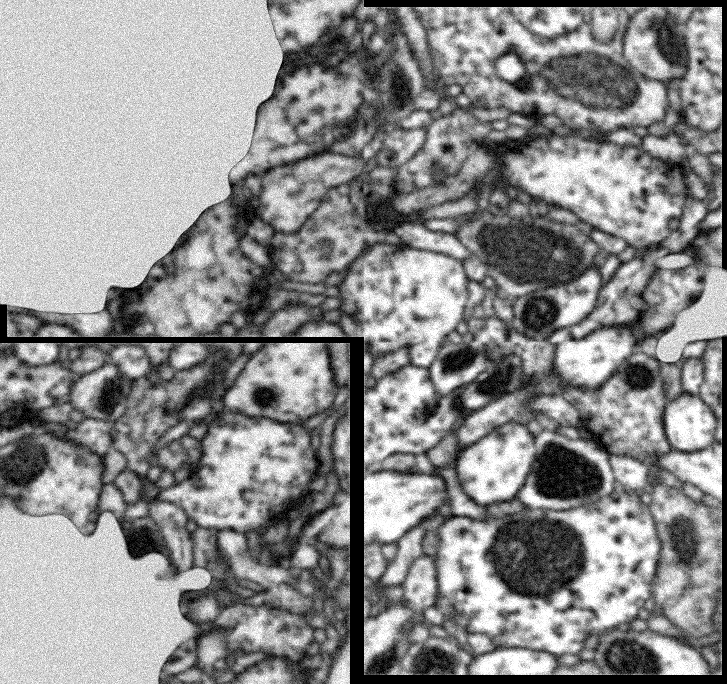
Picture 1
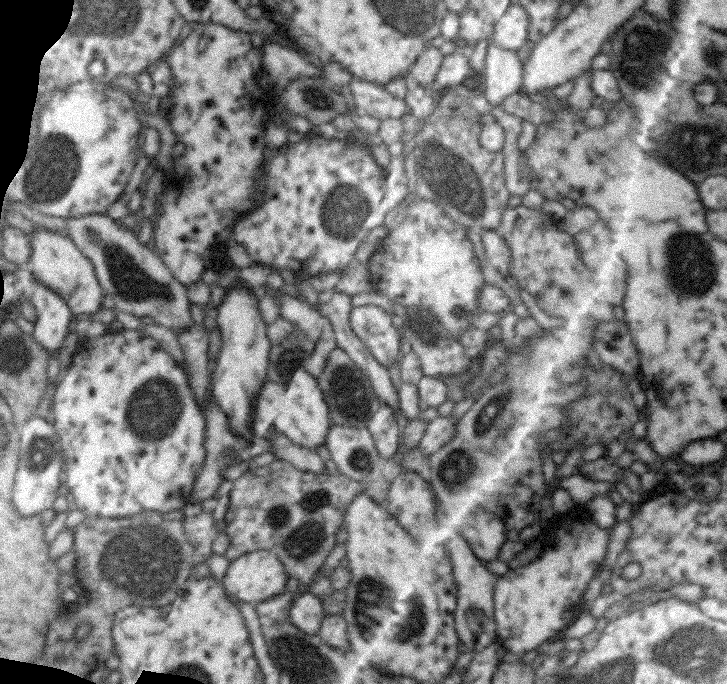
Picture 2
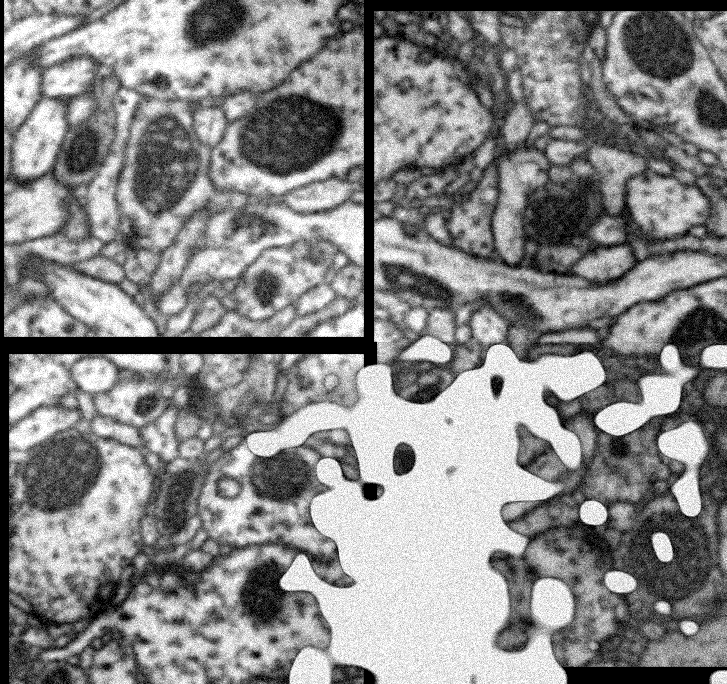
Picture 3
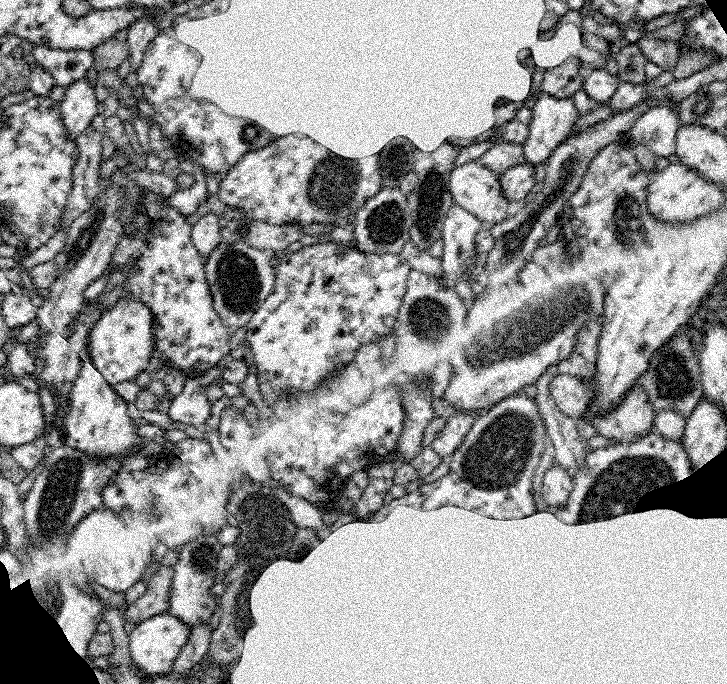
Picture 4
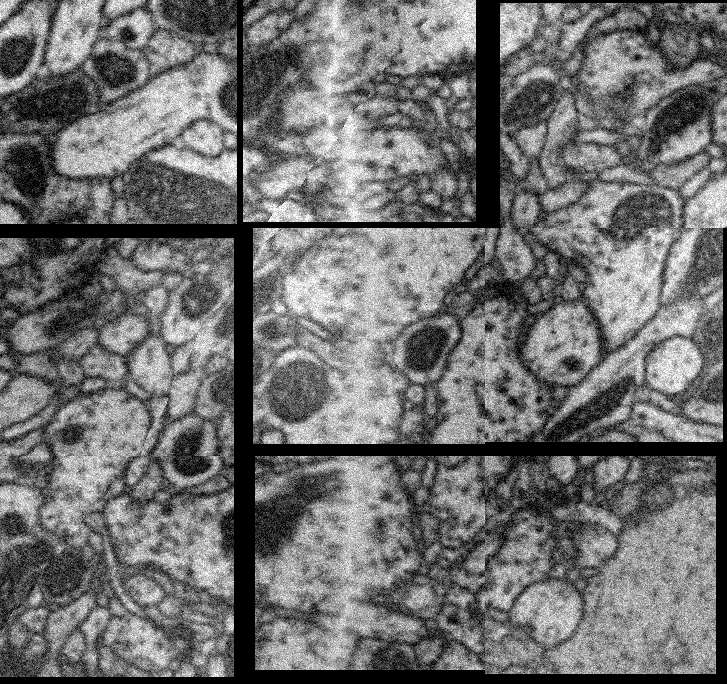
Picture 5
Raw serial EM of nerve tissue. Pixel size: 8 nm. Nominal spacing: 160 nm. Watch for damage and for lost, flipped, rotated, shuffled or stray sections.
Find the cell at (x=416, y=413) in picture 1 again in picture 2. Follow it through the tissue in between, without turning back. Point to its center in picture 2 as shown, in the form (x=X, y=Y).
(x=372, y=327)

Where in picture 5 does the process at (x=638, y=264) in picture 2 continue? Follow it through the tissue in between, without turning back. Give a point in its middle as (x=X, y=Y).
(x=396, y=44)

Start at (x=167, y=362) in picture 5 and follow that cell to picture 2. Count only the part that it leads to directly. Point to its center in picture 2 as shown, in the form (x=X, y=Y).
(x=569, y=51)

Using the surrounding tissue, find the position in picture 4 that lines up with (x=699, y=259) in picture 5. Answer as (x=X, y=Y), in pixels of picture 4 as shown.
(x=61, y=521)

